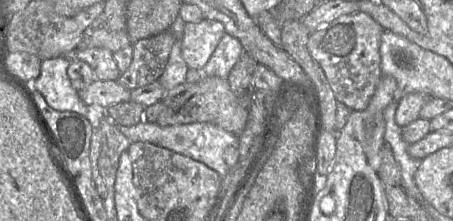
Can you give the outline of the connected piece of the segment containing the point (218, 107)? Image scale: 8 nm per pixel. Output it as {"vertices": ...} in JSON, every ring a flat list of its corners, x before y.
{"vertices":[[216,76,204,77,197,83,179,84,166,91,161,102,163,110,156,121,160,126,208,122,239,135,246,125,249,114,249,108,240,105,237,96,230,89,227,79]]}

